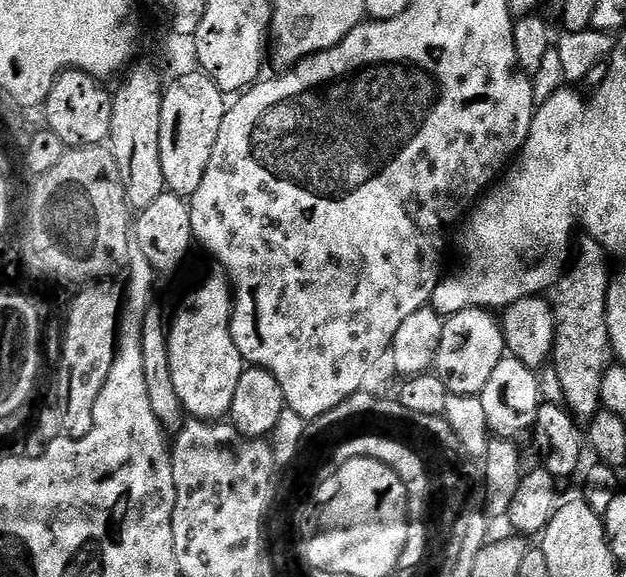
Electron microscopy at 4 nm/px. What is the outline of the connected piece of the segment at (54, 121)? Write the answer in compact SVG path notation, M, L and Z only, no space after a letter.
M68 68L54 79L54 85L50 87L44 105L45 127L54 132L56 138L66 144L67 149L93 144L105 145L109 141L114 97L111 89L102 88L102 84L103 81L99 77L79 68Z

